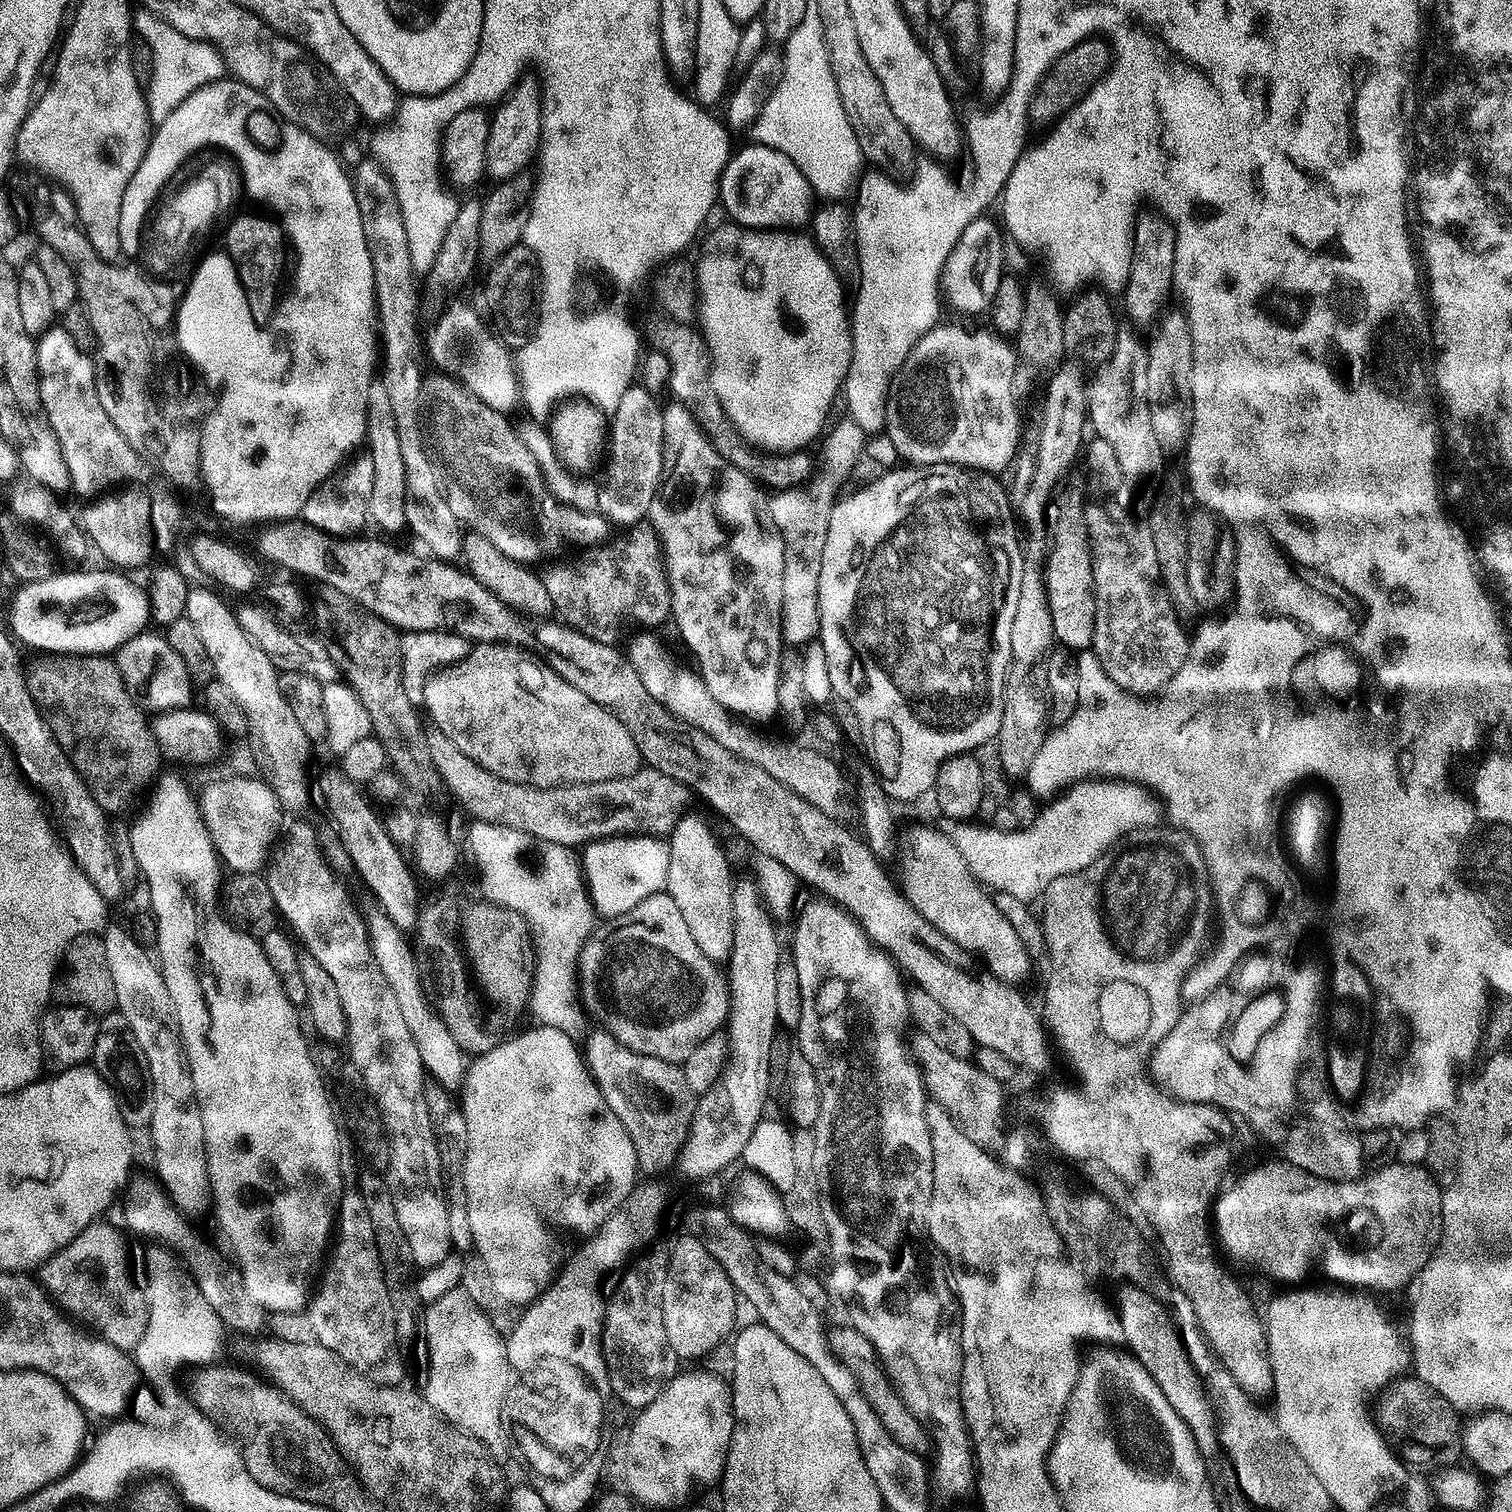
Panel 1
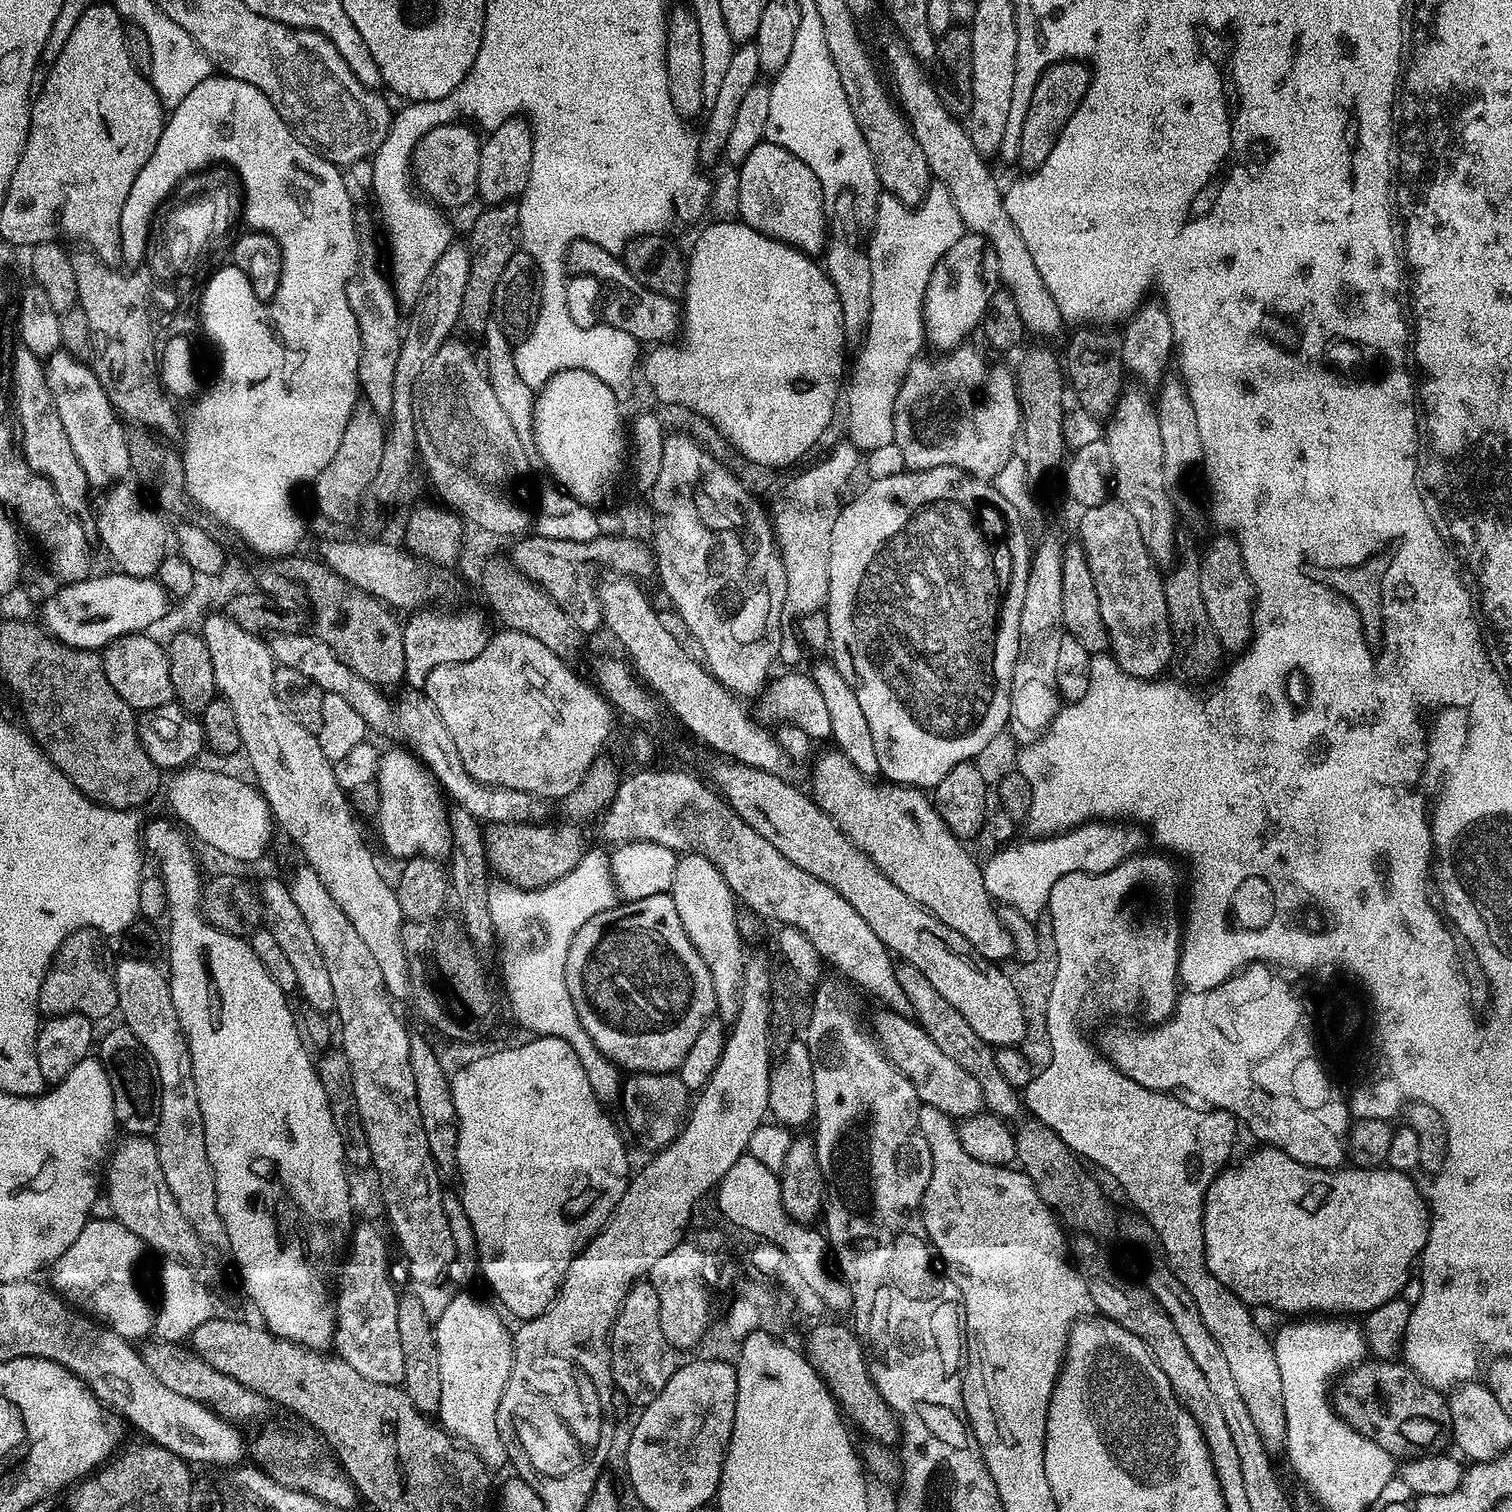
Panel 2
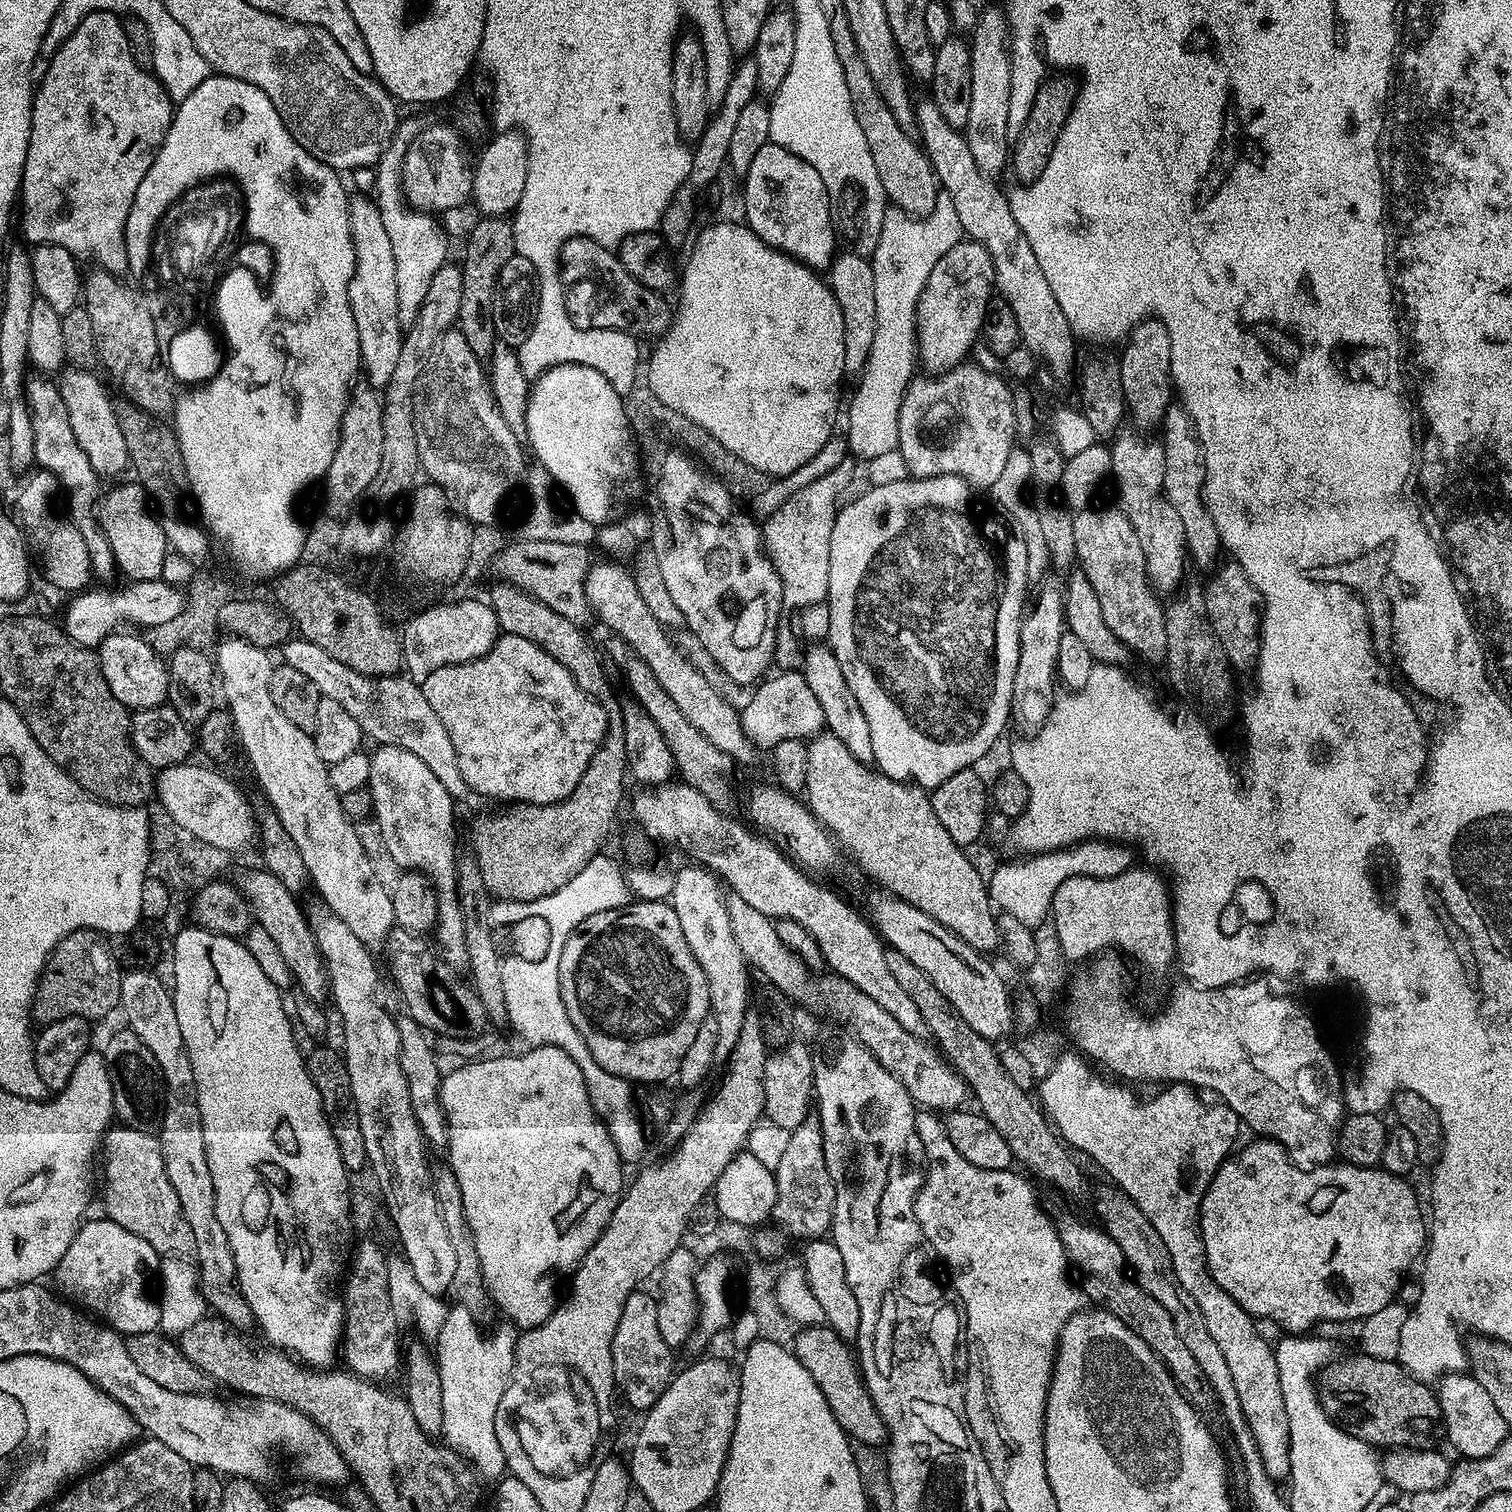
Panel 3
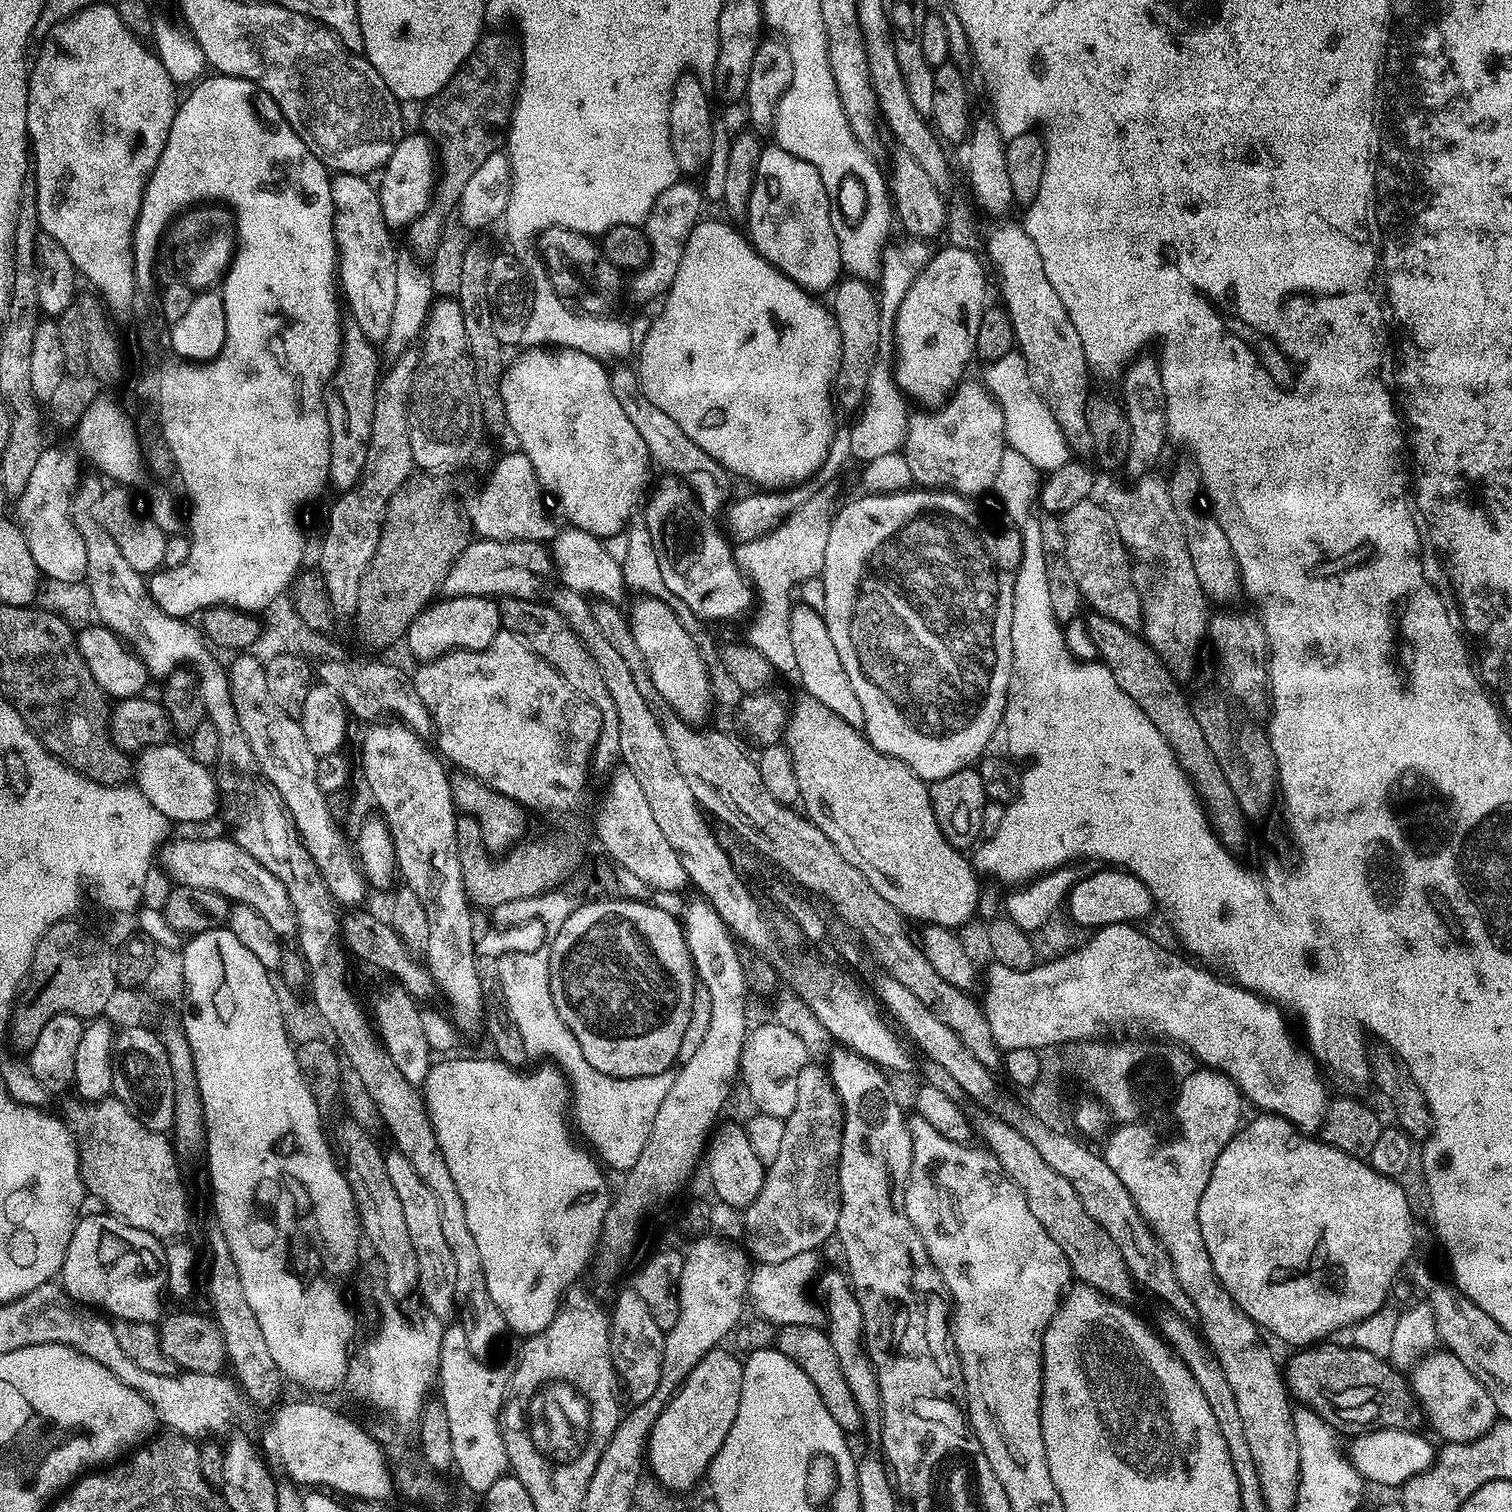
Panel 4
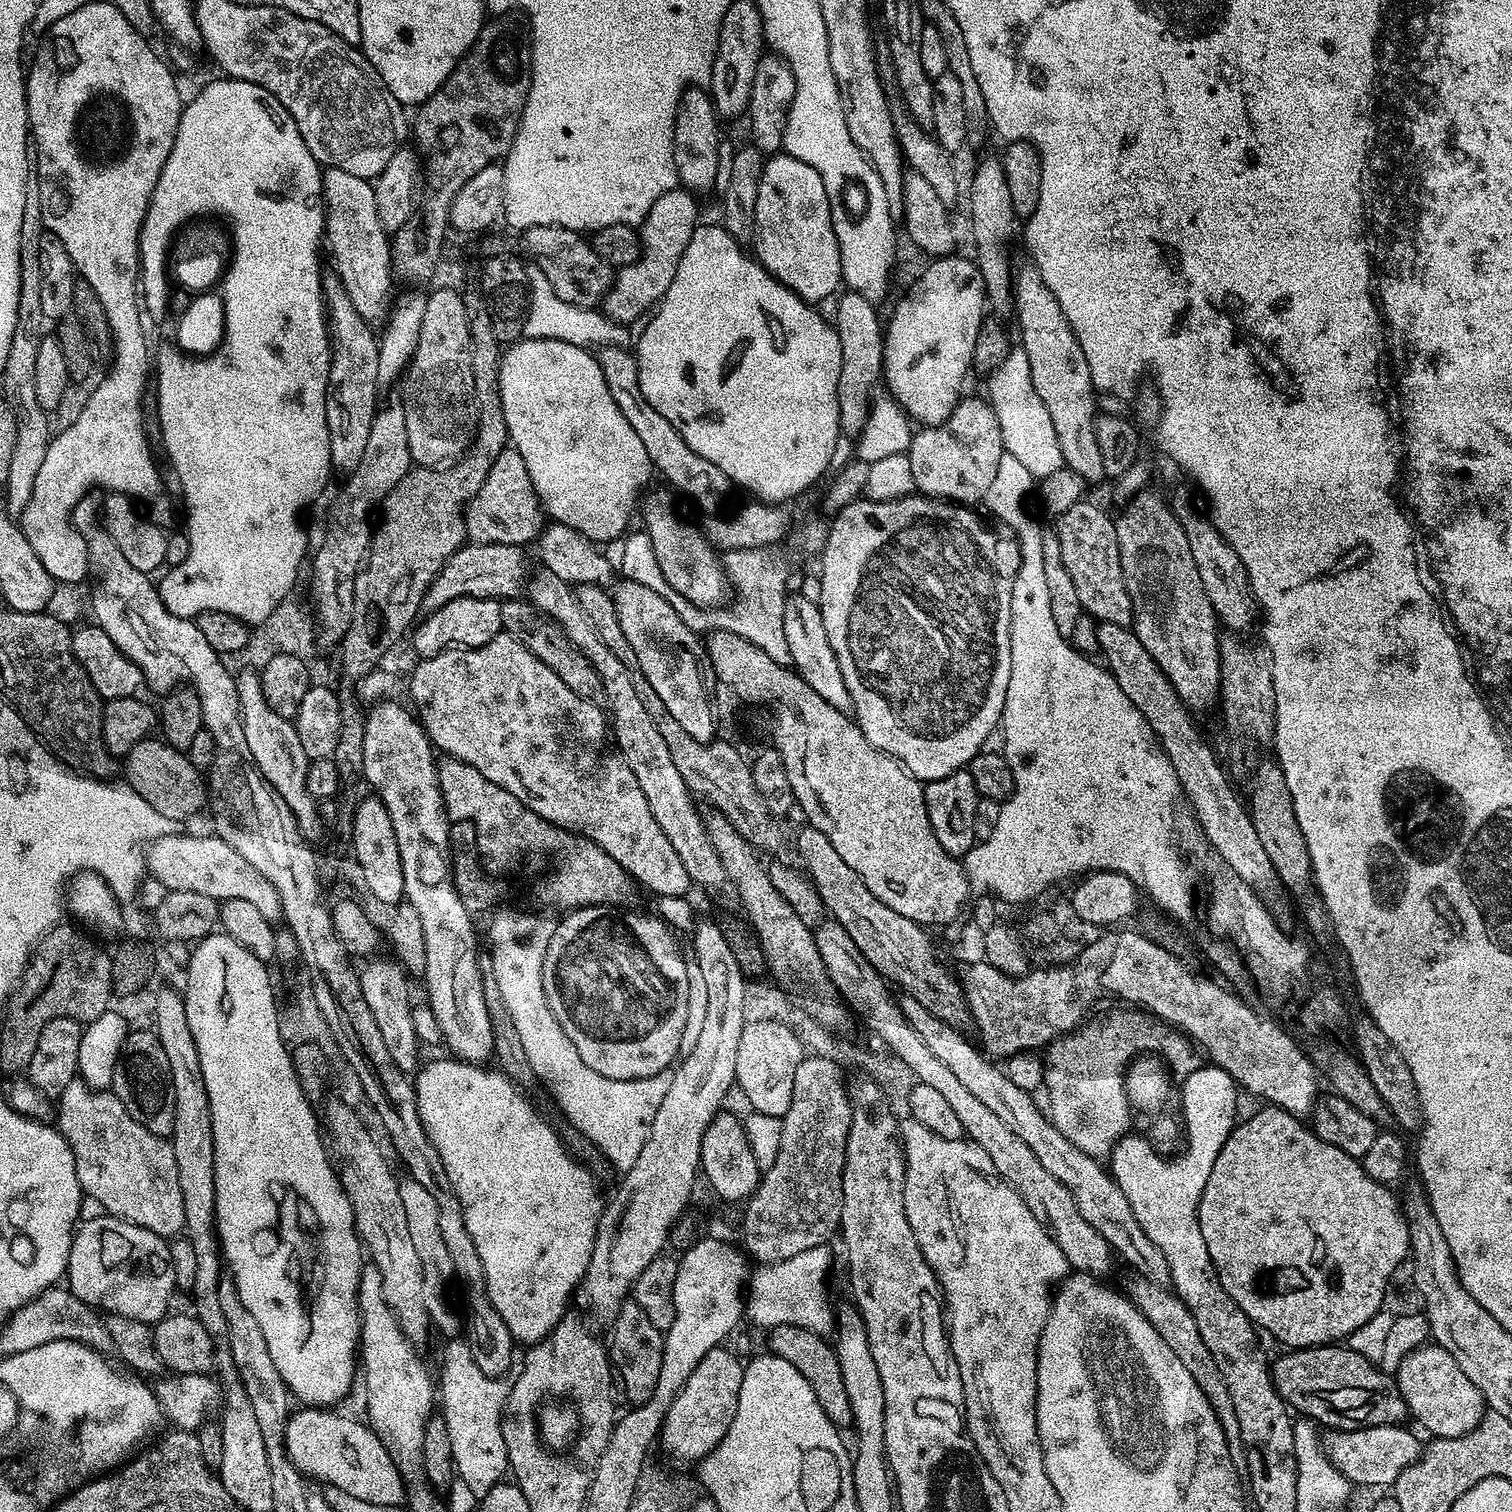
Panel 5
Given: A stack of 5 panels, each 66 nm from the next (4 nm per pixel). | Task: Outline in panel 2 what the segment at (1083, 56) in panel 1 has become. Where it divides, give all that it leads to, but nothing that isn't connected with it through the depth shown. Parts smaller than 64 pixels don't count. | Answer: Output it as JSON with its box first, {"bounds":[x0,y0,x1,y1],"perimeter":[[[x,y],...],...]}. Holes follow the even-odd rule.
{"bounds":[1018,58,1092,170],"perimeter":[[[1064,58],[1047,65],[1044,71],[1039,73],[1038,80],[1042,87],[1052,89],[1042,93],[1041,96],[1030,95],[1030,106],[1026,110],[1026,118],[1022,118],[1018,164],[1021,164],[1024,170],[1035,170],[1042,162],[1046,162],[1046,158],[1050,158],[1050,150],[1054,150],[1066,122],[1070,122],[1078,106],[1083,104],[1084,99],[1092,91],[1092,70],[1082,60]]]}

